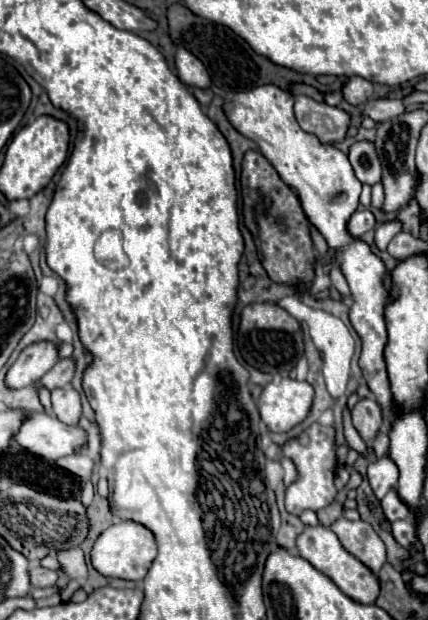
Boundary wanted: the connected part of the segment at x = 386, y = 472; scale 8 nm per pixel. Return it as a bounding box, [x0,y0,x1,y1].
[367,456,399,500]

